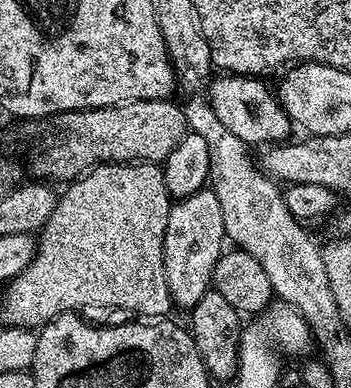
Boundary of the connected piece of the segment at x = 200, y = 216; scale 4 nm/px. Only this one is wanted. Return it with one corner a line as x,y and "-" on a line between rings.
213,190
185,196
171,207
168,230
164,234
164,270
171,301
177,307
179,304
183,310
192,309
206,292
211,291
214,267
222,257
225,240
224,214

